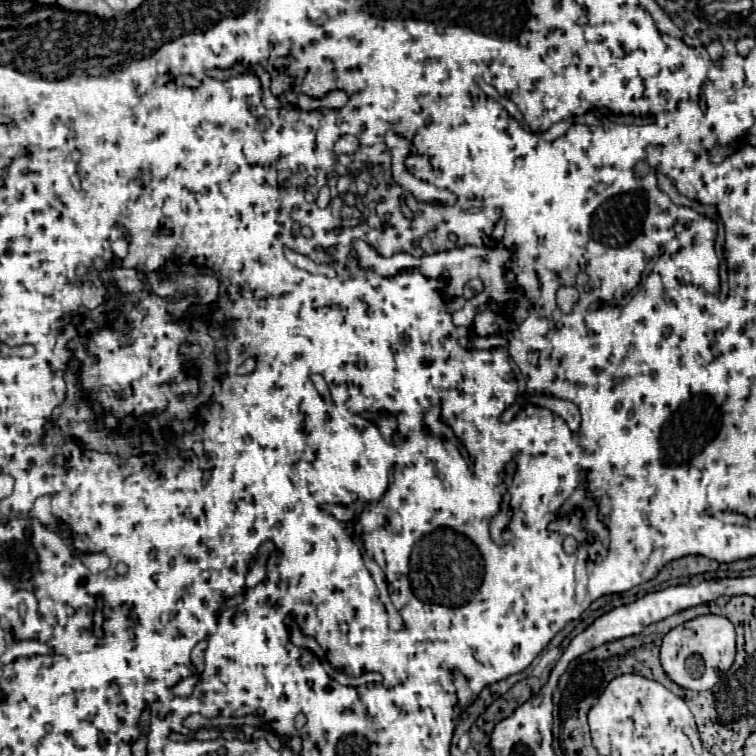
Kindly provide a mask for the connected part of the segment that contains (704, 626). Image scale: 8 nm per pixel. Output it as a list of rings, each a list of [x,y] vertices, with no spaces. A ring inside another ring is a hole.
[[[704,614],[672,628],[664,636],[660,648],[660,662],[664,672],[678,686],[694,692],[710,690],[720,680],[720,674],[732,666],[734,656],[736,656],[734,626],[726,616],[716,616],[716,614]],[[702,664],[704,664],[704,672],[702,672]]]

